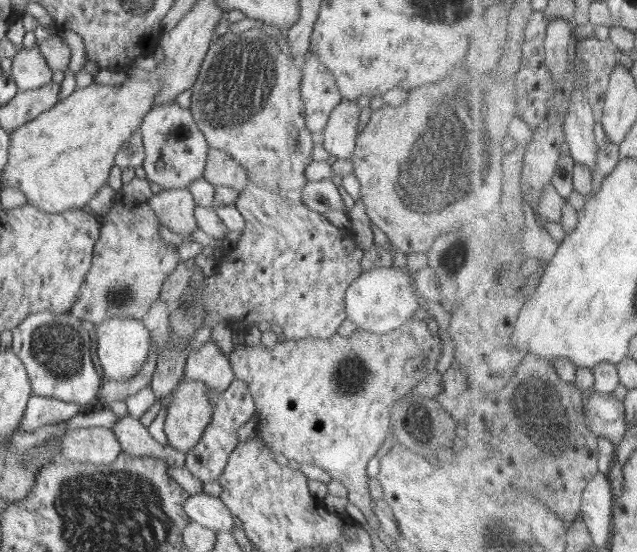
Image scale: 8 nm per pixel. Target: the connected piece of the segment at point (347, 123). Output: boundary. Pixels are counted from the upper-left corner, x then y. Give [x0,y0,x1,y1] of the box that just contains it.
[320,100,361,159]

